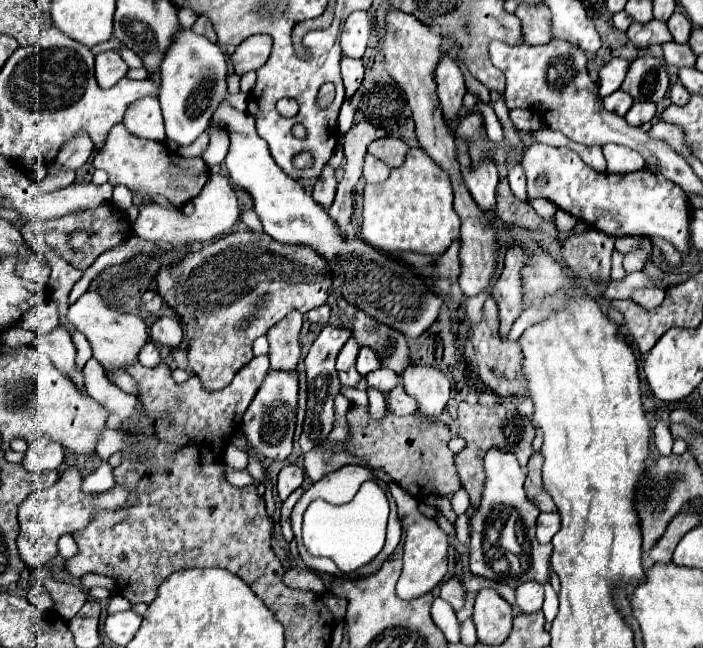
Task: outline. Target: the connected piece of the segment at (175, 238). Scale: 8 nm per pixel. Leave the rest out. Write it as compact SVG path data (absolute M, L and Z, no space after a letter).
M210 174L208 182L200 190L200 194L194 198L194 212L190 216L186 216L180 210L168 210L158 204L150 204L140 210L134 230L136 230L136 236L140 236L142 240L168 242L172 246L178 246L178 244L188 244L194 240L202 240L202 242L214 240L216 236L230 232L232 226L236 224L238 216L240 216L238 200L236 200L236 196L232 196L232 186L230 186L228 178L224 178L220 174Z

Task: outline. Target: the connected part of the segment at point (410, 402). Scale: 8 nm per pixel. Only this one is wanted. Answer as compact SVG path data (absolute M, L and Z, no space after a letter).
M396 386L394 390L390 390L390 406L398 416L408 416L418 412L418 402L412 396L408 396L402 386Z

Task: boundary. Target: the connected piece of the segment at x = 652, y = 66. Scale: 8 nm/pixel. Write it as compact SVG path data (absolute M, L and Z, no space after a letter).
M640 56L630 62L628 74L622 82L622 90L628 92L634 102L660 102L668 92L670 78L662 60L652 56Z

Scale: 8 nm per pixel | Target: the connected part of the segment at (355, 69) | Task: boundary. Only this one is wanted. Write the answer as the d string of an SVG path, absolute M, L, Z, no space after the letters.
M344 56L344 58L342 58L342 80L344 80L346 96L352 96L352 94L358 90L360 82L362 82L362 76L364 76L362 60Z

